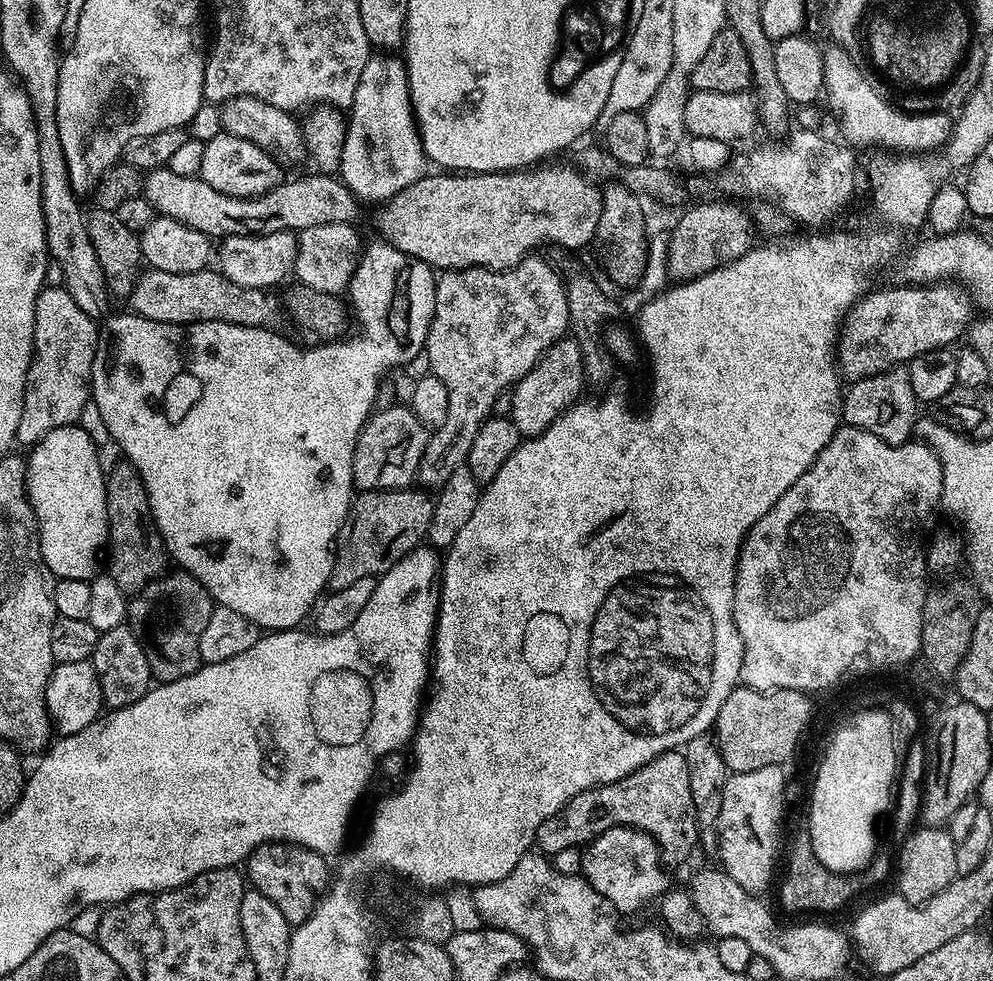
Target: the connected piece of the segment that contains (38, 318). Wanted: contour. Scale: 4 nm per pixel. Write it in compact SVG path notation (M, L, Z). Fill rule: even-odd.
M45 286L38 294L34 306L34 338L32 339L32 364L28 367L28 381L24 387L22 418L18 422L16 444L37 444L50 430L75 425L76 420L90 404L92 387L92 363L98 345L98 324L88 317L89 313L74 302L71 291L63 286Z

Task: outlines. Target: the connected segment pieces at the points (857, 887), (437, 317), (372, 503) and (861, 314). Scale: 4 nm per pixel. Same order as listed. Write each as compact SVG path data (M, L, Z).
M800 830L792 844L792 853L788 856L788 873L780 884L780 904L792 912L836 912L844 908L859 892L880 884L888 876L888 867L892 864L884 850L877 851L872 862L859 874L837 874L826 866L816 863L812 849L812 840L807 831Z
M540 254L527 256L520 264L502 272L493 272L491 268L458 268L439 273L426 357L432 367L429 368L431 375L437 376L442 386L446 386L450 402L446 422L429 435L424 457L416 471L419 483L425 489L438 490L454 470L465 467L474 434L478 434L480 425L493 415L492 407L500 393L518 383L540 361L546 349L565 335L570 326L565 287L565 281L560 280Z
M416 486L361 491L353 499L348 519L334 545L328 588L337 592L350 586L350 582L358 582L358 578L379 577L393 568L407 552L421 547L432 521L433 503L433 497Z
M941 282L938 284L909 284L884 288L881 292L869 291L849 308L844 323L840 325L836 359L841 377L845 381L861 380L890 368L907 365L915 356L933 352L939 348L948 348L956 339L967 333L973 319L974 301L959 283Z

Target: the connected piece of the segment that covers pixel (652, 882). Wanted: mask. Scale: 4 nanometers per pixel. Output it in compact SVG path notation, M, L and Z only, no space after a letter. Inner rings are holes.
M611 828L601 836L597 836L583 849L584 861L581 862L579 871L587 880L588 885L597 892L609 905L612 904L620 912L634 912L642 907L647 900L655 901L669 891L668 876L665 865L660 859L660 850L657 841L647 832L640 832L636 828Z

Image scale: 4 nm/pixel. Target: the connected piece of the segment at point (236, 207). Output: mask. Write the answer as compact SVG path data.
M156 168L142 180L142 195L161 216L169 216L209 238L226 236L265 236L275 232L301 233L310 226L352 224L357 197L332 174L300 176L277 188L269 187L261 196L231 196L214 190L199 176L174 174L169 168Z

